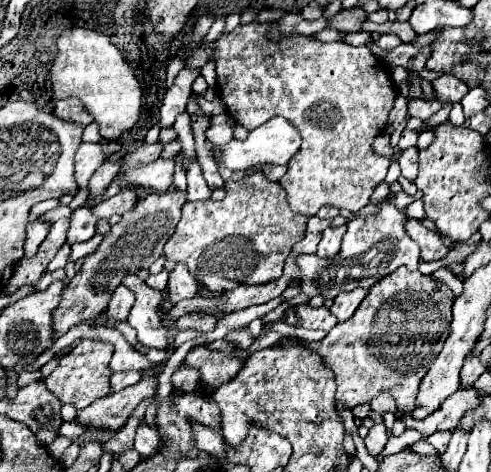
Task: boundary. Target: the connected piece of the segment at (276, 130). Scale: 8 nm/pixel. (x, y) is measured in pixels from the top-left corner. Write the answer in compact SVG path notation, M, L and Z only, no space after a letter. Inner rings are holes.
M275 117L271 119L269 123L253 129L245 141L237 141L237 139L231 139L227 145L219 145L219 147L207 147L213 155L213 159L221 165L225 165L227 169L231 171L245 171L245 169L251 169L255 165L261 165L261 163L277 163L277 165L285 165L293 155L295 151L299 149L299 143L301 143L301 135L295 131L295 127L291 127L291 123L283 117ZM233 163L237 163L237 169L233 167Z

